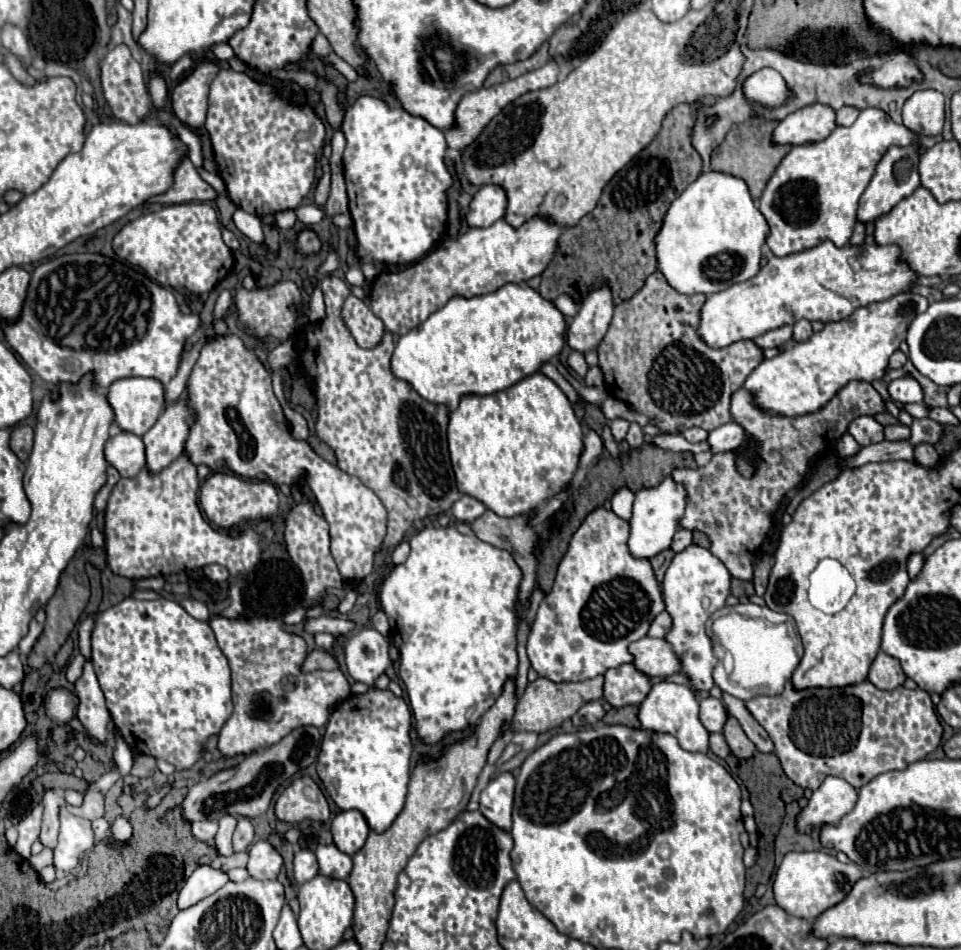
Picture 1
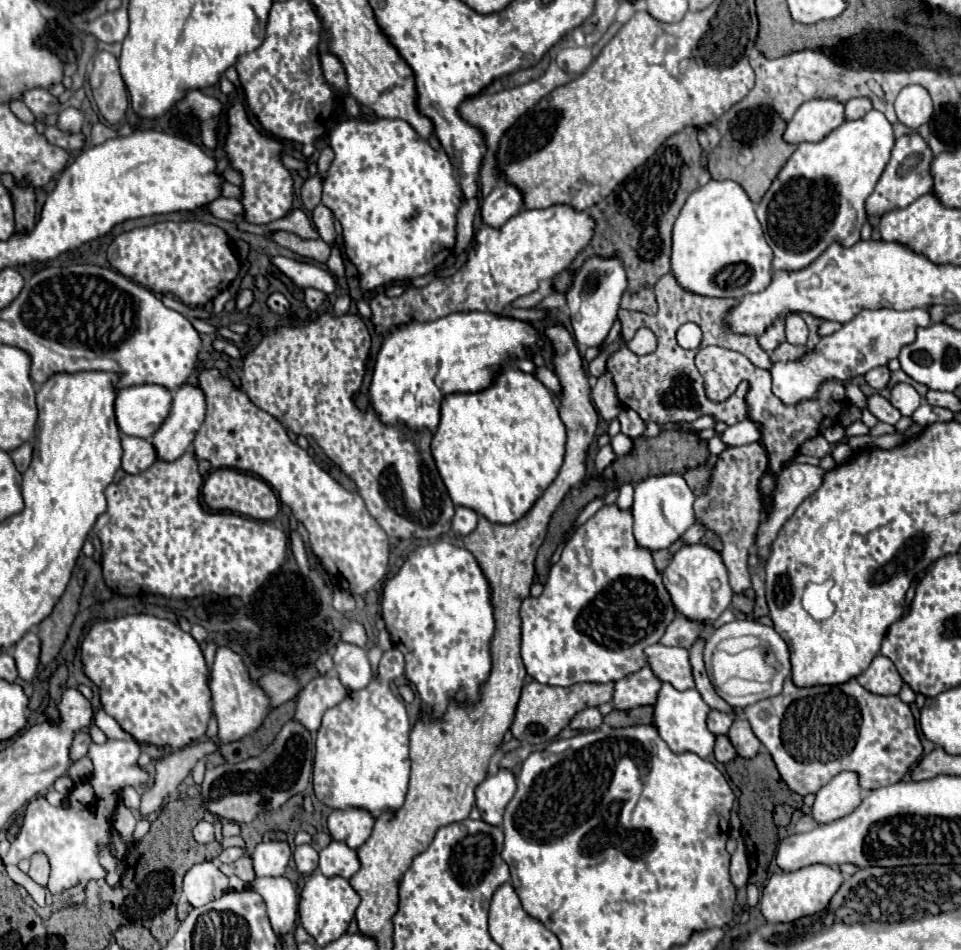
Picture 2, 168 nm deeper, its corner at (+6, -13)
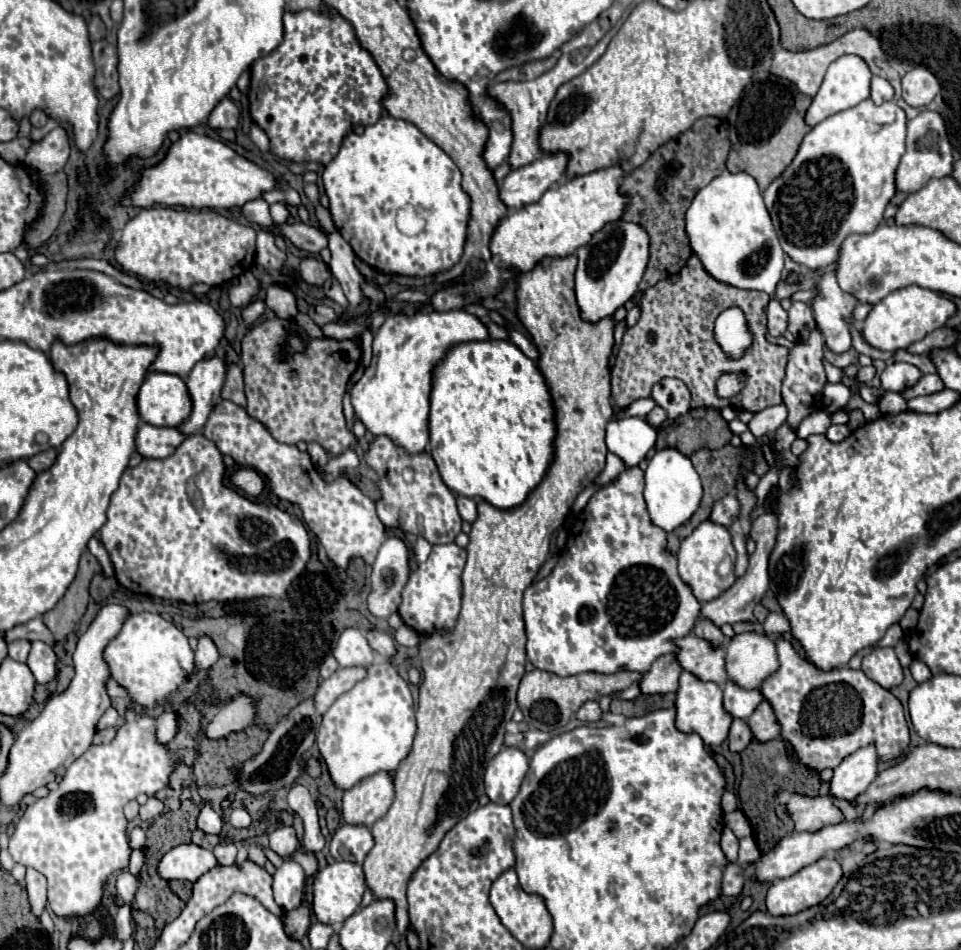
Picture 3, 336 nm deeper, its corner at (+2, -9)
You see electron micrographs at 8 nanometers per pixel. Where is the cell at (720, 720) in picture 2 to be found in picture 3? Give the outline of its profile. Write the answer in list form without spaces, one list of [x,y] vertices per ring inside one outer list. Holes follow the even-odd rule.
[[[724,683],[724,709],[732,715],[732,719],[748,719],[752,711],[760,705],[762,695],[760,691],[740,691],[734,683]]]

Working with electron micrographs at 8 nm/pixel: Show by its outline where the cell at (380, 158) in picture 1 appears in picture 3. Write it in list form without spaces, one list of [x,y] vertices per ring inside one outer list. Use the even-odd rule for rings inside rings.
[[[384,115],[374,125],[368,125],[362,135],[348,133],[340,145],[340,151],[322,173],[322,183],[330,199],[330,213],[334,225],[350,243],[354,253],[370,267],[406,277],[436,275],[448,271],[460,261],[470,215],[470,199],[462,191],[460,179],[462,177],[458,167],[438,145],[434,145],[412,123],[404,119],[394,119],[390,115]],[[404,205],[412,205],[416,213],[426,221],[422,233],[408,237],[396,227],[396,215]]]

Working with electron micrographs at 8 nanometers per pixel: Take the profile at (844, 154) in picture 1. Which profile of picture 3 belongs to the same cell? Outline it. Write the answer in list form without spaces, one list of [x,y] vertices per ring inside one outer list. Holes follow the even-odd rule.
[[[866,99],[864,103],[846,109],[842,113],[836,113],[828,117],[824,123],[812,127],[812,131],[802,139],[794,161],[764,191],[764,203],[772,217],[780,245],[794,263],[808,269],[832,265],[838,255],[840,243],[848,235],[872,233],[878,227],[886,205],[896,193],[894,173],[900,157],[904,155],[904,139],[906,139],[906,115],[896,105],[896,101],[874,105],[870,99]]]

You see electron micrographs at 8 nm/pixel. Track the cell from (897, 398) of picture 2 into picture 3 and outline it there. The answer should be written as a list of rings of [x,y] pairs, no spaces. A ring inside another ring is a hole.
[[[892,363],[880,375],[882,387],[886,391],[896,391],[896,393],[902,393],[904,389],[916,385],[916,381],[920,377],[922,377],[922,373],[910,363]]]

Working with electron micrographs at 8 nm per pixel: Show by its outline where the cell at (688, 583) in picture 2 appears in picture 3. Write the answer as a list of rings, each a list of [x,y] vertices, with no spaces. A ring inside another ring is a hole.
[[[700,523],[692,535],[688,535],[678,553],[676,553],[676,559],[678,559],[678,573],[680,573],[680,579],[692,589],[694,597],[700,601],[700,603],[706,603],[706,601],[712,601],[716,597],[722,595],[724,591],[724,581],[716,575],[716,567],[726,559],[730,557],[734,561],[736,557],[736,551],[732,547],[732,541],[730,541],[730,533],[726,527],[720,527],[716,523]]]

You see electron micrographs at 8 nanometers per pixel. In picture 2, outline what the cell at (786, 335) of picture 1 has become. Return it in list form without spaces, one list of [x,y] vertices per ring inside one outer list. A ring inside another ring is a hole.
[[[784,317],[776,319],[760,337],[758,337],[758,343],[764,351],[772,353],[780,343],[784,343],[786,337],[784,337]]]

